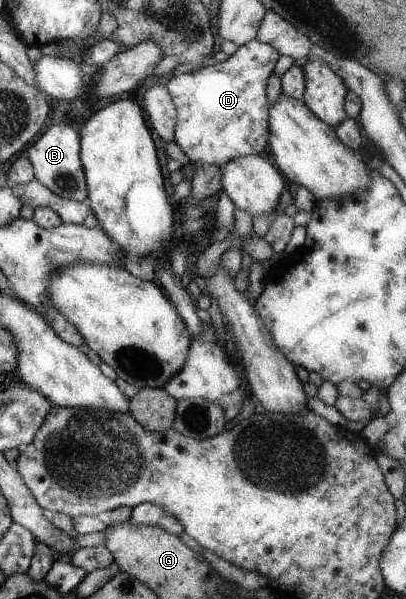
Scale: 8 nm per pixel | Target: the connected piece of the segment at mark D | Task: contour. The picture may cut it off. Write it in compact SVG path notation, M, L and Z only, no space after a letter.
M254 39L248 43L245 43L243 46L240 46L225 61L222 61L221 63L217 62L215 65L206 66L205 68L201 67L188 73L181 73L172 77L172 79L166 83L165 88L168 90L168 93L170 93L170 97L172 97L173 104L176 106L177 111L173 141L182 151L184 151L186 155L188 155L188 159L190 159L192 164L199 162L200 164L222 167L224 164L227 164L234 158L247 155L256 155L258 153L262 153L262 151L266 149L269 138L269 105L268 101L266 100L266 84L268 77L270 77L270 75L272 75L274 72L274 67L279 57L280 54L276 51L276 49L274 49L274 47Z

